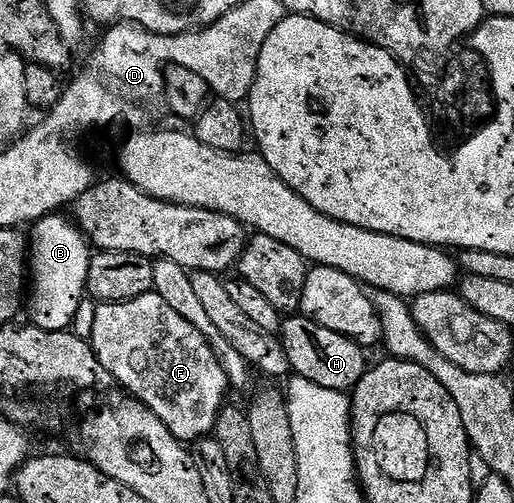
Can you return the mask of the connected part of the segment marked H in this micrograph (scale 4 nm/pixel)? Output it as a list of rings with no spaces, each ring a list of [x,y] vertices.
[[[300,313],[290,314],[282,322],[279,338],[285,346],[290,372],[307,377],[307,381],[315,381],[315,385],[323,385],[323,389],[352,392],[367,370],[367,351],[358,340],[348,339],[343,333],[334,333],[332,329],[323,329],[323,325],[315,325],[315,321]]]

